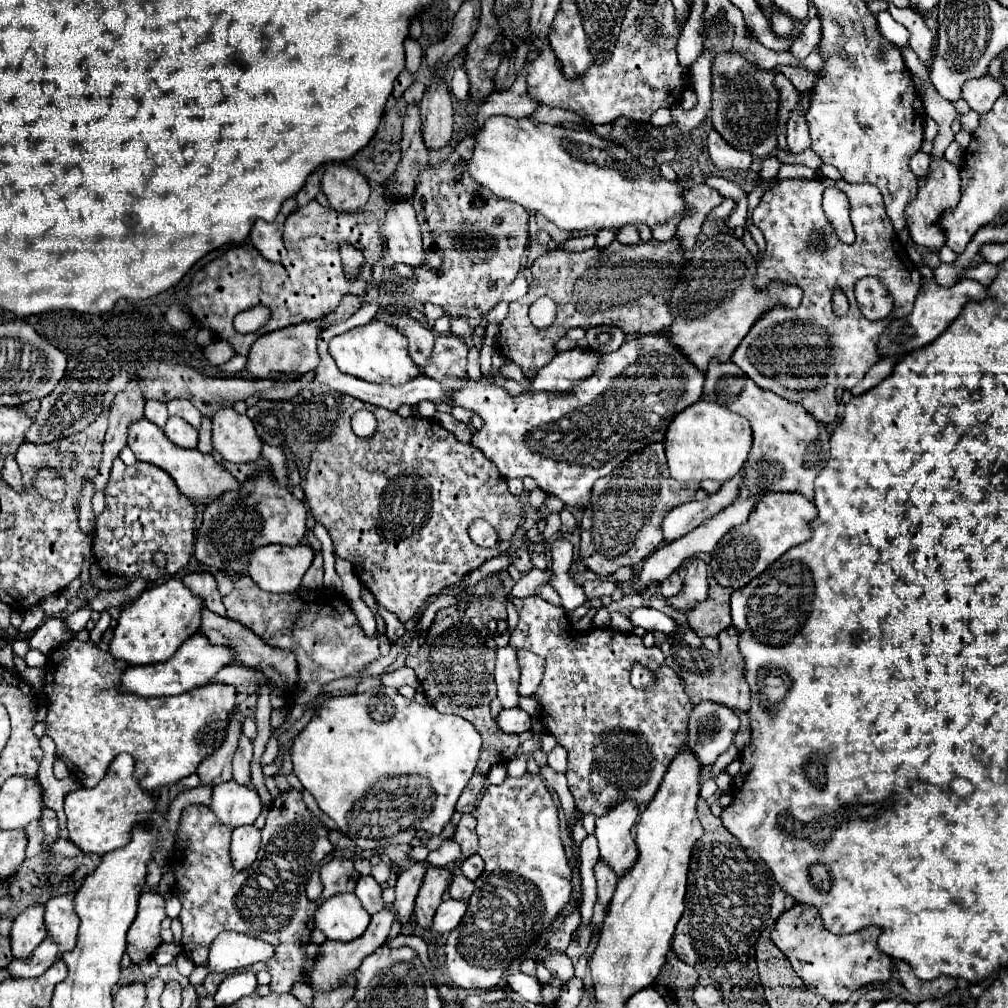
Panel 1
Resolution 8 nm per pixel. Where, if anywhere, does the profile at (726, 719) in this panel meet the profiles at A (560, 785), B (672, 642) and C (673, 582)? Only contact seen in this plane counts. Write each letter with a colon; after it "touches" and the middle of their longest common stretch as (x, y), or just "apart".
A: apart
B: touches (715, 701)
C: apart

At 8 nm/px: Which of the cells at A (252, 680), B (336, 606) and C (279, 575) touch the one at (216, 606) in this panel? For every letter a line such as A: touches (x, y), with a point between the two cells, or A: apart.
A: apart
B: touches (224, 606)
C: apart

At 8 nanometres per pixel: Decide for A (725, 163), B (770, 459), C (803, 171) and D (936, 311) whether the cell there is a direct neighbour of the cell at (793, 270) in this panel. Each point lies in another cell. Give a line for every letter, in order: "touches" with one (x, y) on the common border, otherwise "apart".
A: apart
B: touches (779, 395)
C: touches (800, 177)
D: touches (886, 328)

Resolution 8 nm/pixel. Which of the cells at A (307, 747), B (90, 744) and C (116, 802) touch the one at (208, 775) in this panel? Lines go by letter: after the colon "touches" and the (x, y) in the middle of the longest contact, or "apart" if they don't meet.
A: apart
B: touches (222, 742)
C: apart

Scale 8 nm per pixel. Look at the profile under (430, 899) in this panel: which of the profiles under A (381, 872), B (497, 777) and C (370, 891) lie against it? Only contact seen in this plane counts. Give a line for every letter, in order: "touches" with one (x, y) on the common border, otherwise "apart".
A: apart
B: apart
C: apart

